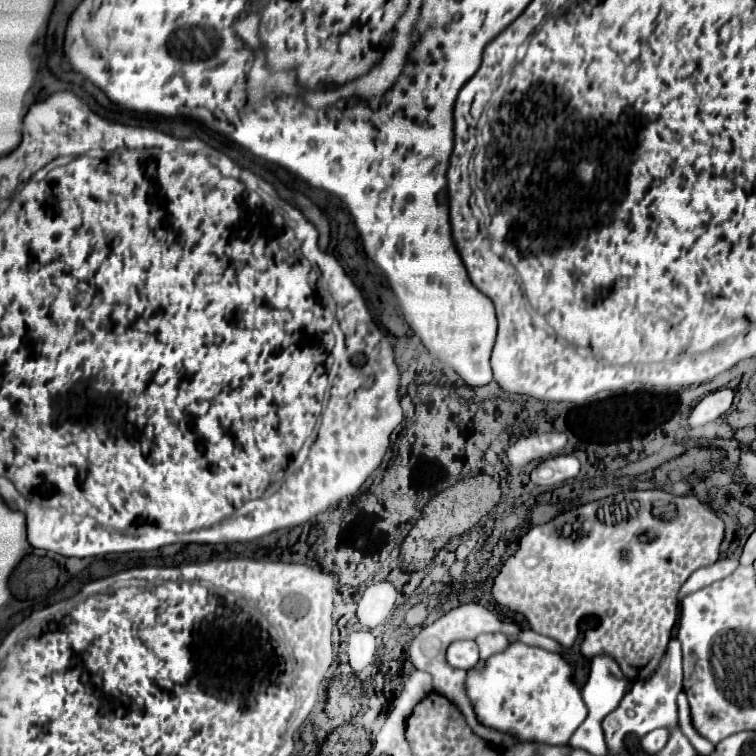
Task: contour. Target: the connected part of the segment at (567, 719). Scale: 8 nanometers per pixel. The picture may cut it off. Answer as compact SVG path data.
M514 642L502 654L490 656L482 670L468 670L466 692L474 704L474 710L478 714L480 724L514 734L522 742L534 740L534 742L558 746L558 744L568 744L572 734L576 732L576 728L588 716L588 708L582 700L580 688L574 684L570 672L572 672L570 664L562 656L556 656L556 652L548 652L542 648Z

